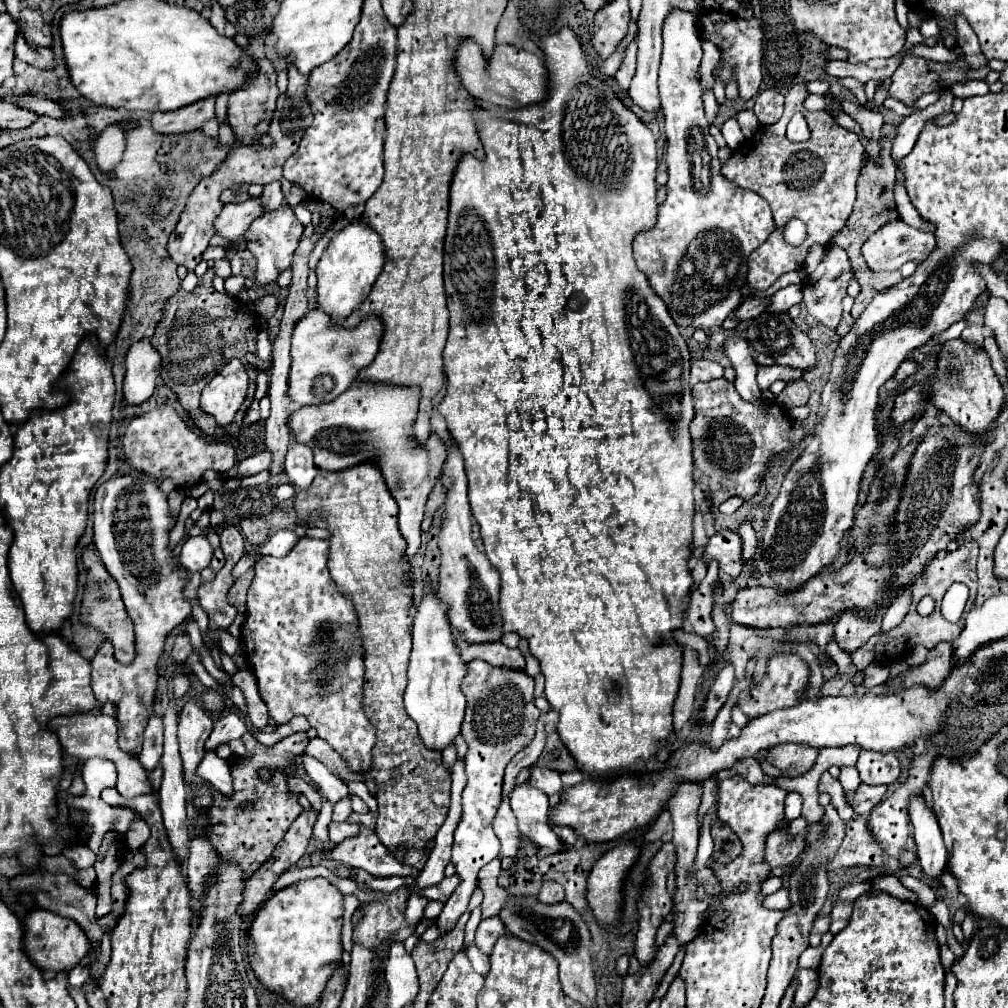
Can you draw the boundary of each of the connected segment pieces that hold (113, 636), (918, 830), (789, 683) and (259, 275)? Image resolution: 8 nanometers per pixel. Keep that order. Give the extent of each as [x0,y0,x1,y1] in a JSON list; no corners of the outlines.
[[81,548,135,664],[909,796,947,882],[739,654,811,720],[245,202,305,284]]

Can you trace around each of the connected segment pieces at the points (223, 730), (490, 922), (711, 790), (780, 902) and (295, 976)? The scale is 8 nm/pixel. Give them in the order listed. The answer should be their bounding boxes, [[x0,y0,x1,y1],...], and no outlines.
[[205,710,247,750],[475,916,507,954],[699,774,717,820],[765,886,791,910],[249,880,343,1004]]

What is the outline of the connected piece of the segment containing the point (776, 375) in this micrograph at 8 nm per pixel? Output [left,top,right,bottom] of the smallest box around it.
[757,366,803,390]

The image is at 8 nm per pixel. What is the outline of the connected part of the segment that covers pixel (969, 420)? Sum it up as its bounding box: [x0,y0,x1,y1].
[931,338,1005,434]

